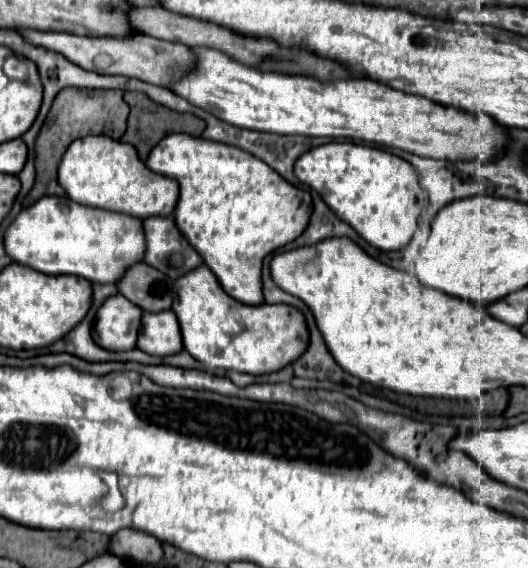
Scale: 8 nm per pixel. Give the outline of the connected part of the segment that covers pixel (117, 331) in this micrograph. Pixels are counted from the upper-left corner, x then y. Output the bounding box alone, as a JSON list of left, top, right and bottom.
[92,297,142,351]

